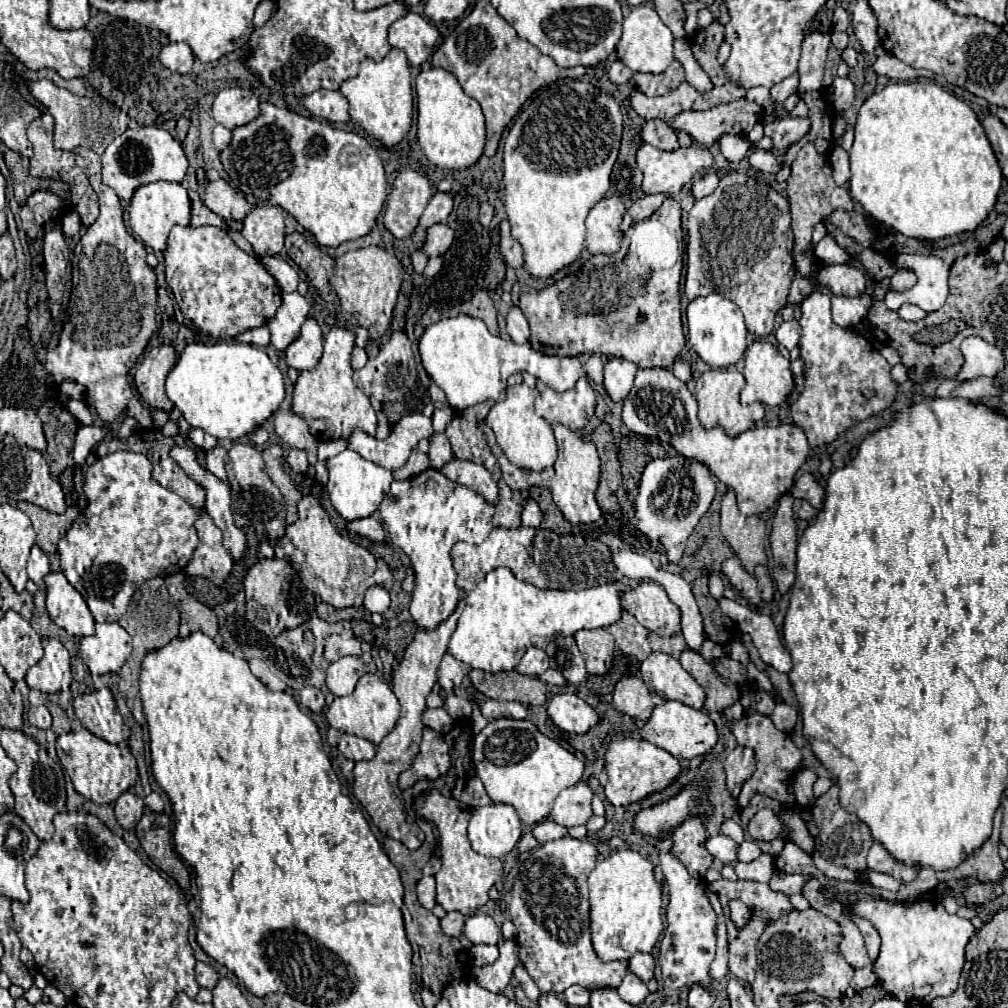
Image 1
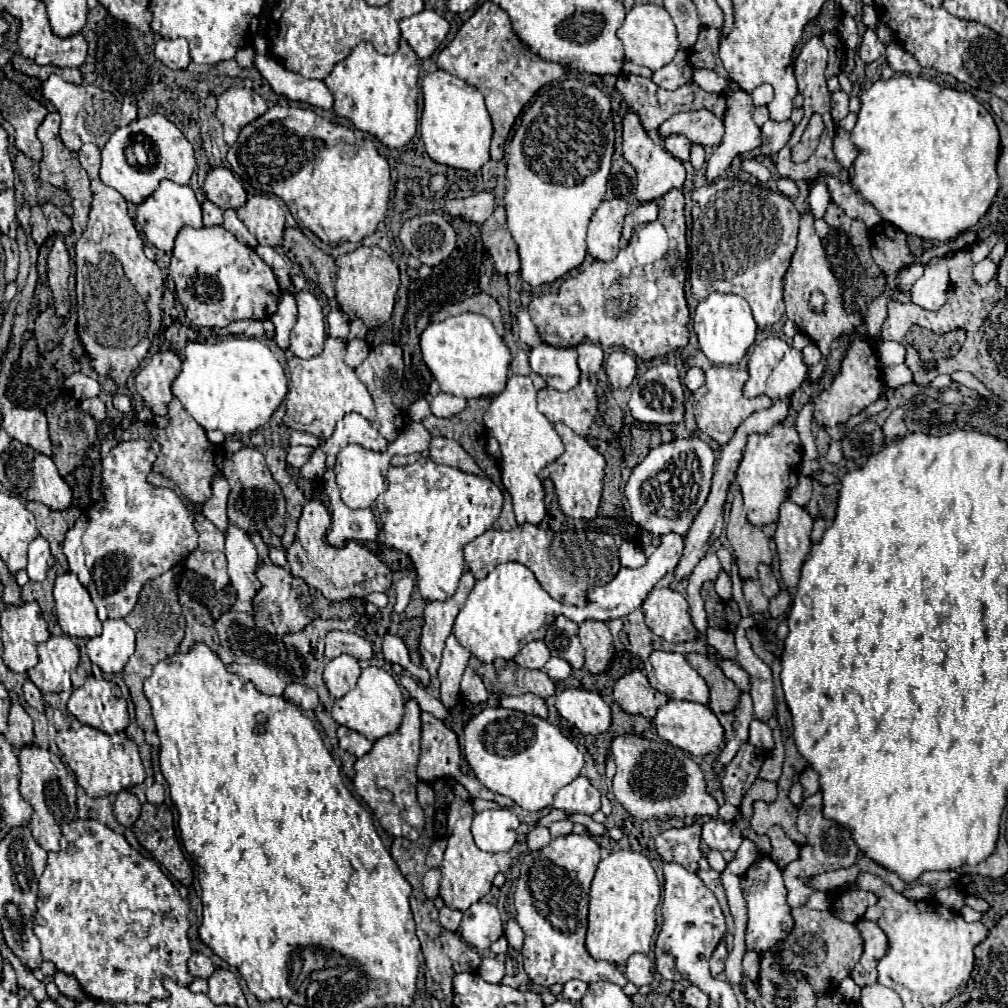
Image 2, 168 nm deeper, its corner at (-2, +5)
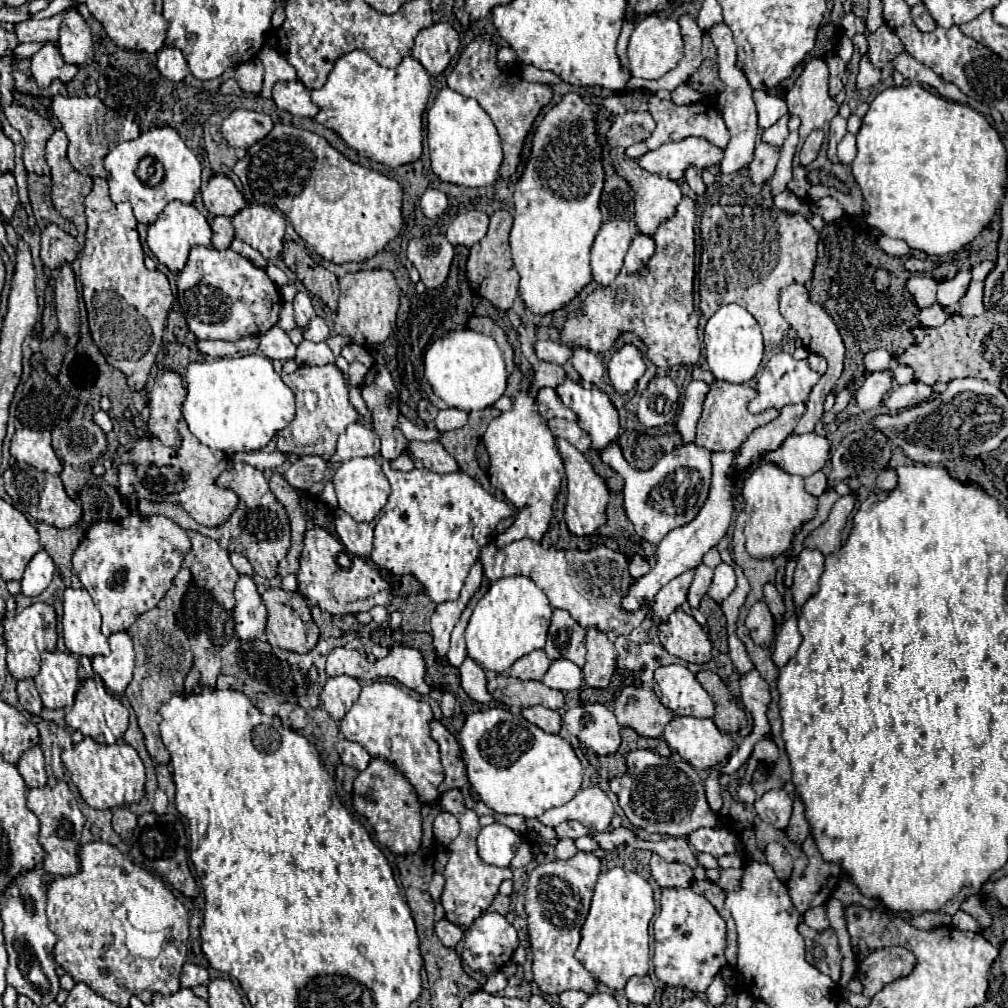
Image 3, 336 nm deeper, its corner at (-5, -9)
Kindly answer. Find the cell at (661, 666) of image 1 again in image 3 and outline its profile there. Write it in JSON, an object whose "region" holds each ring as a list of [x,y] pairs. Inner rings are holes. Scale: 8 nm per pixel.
{"region":[[[680,664],[662,666],[654,672],[654,692],[658,700],[676,716],[714,718],[714,704],[696,676]]]}

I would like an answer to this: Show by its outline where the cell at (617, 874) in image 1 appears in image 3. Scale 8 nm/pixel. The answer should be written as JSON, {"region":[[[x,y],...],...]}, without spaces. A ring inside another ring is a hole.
{"region":[[[624,868],[602,872],[594,888],[588,918],[582,926],[582,940],[576,950],[578,962],[612,990],[622,990],[630,976],[647,975],[651,960],[648,924],[654,912],[654,892],[646,878]]]}

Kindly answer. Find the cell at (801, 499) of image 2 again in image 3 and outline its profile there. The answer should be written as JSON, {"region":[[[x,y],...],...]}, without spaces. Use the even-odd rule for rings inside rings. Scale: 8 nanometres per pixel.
{"region":[[[816,472],[816,474],[812,474],[812,476],[806,478],[806,490],[808,490],[812,496],[816,496],[816,498],[824,494],[826,484],[828,484],[828,480],[826,480],[826,476],[824,476],[822,472]]]}

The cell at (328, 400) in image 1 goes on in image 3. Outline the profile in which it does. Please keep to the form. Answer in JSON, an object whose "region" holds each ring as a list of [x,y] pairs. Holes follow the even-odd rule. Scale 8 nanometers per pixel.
{"region":[[[336,364],[298,368],[292,374],[282,374],[282,380],[296,396],[296,416],[294,420],[278,432],[278,450],[288,454],[314,454],[330,460],[338,436],[348,424],[360,422],[358,410],[350,402],[348,382]]]}

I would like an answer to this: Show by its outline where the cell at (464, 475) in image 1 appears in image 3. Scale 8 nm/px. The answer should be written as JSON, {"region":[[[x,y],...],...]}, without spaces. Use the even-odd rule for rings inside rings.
{"region":[[[410,442],[408,452],[436,474],[452,474],[460,470],[458,462],[438,442]]]}

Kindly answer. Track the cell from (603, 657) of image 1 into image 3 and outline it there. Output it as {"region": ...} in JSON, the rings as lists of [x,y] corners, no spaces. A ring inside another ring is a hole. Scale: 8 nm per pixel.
{"region":[[[588,628],[586,650],[586,664],[582,668],[586,684],[592,688],[606,688],[617,668],[617,651],[614,644],[598,628]]]}

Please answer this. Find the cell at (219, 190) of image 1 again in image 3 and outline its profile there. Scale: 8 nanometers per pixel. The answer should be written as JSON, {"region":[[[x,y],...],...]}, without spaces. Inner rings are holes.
{"region":[[[224,174],[210,178],[206,190],[202,192],[202,198],[204,198],[206,210],[214,216],[232,218],[236,212],[246,208],[244,196],[238,192],[234,182]]]}

